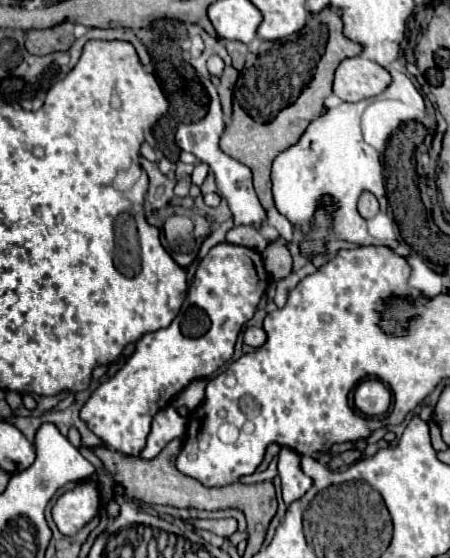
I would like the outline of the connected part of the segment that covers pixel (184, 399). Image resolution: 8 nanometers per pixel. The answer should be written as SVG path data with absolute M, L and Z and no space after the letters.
M196 380L196 382L192 382L192 384L188 384L176 398L174 398L174 406L176 408L180 408L180 406L186 406L190 412L192 410L196 410L200 404L202 404L202 400L204 400L204 390L206 390L206 384L208 384L208 380Z

